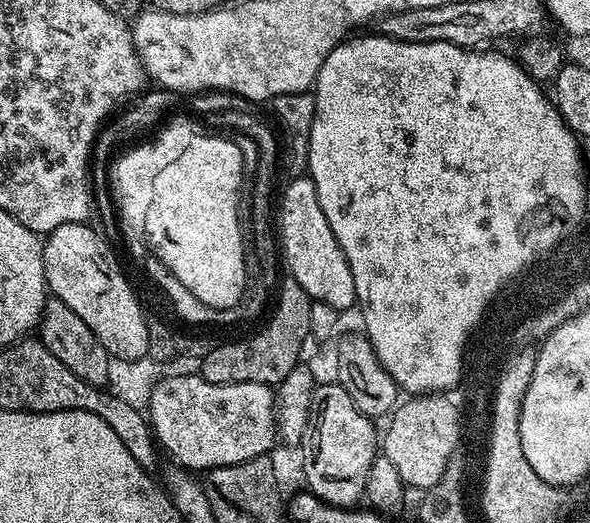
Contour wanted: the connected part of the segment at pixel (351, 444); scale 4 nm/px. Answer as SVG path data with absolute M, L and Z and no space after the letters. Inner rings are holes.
M337 383L315 384L314 405L317 408L313 410L306 438L300 446L305 488L330 505L357 506L363 500L368 471L376 456L375 422L355 407L352 395Z

